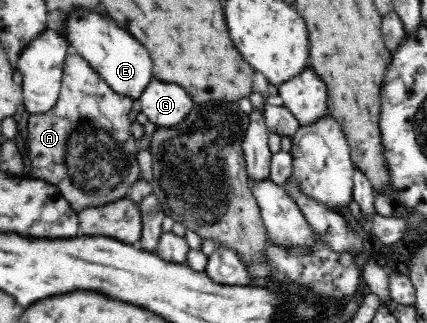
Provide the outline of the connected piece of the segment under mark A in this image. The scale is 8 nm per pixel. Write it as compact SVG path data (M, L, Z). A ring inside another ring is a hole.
M70 51L65 60L56 106L48 114L28 118L28 151L32 171L30 178L58 187L62 197L70 201L74 213L128 198L131 189L143 179L138 164L139 146L130 133L131 122L128 120L132 105L129 97L114 93L88 62L79 54Z

